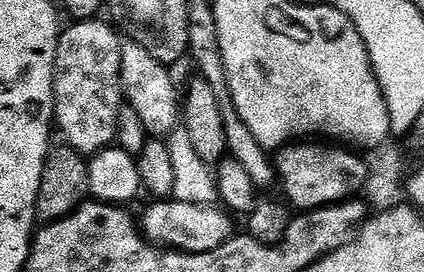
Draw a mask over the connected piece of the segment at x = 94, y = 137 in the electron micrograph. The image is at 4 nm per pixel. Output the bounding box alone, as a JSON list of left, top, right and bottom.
[53,20,123,156]

